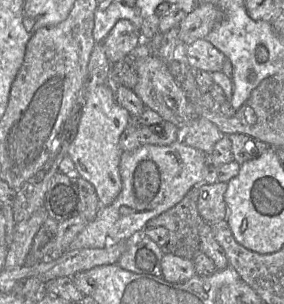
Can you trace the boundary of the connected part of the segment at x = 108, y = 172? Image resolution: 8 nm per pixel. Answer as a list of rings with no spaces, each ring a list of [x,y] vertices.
[[[107,84],[99,85],[91,91],[83,90],[83,96],[84,105],[77,135],[69,146],[67,156],[72,159],[77,174],[94,186],[101,206],[105,207],[122,190],[119,166],[123,151],[119,146],[119,139],[132,117],[116,102],[114,89]]]

